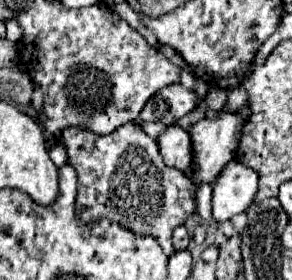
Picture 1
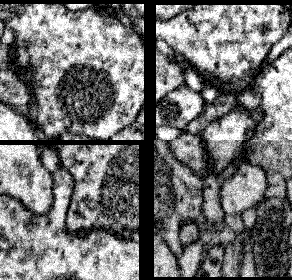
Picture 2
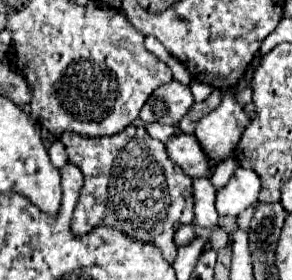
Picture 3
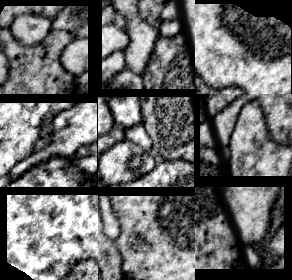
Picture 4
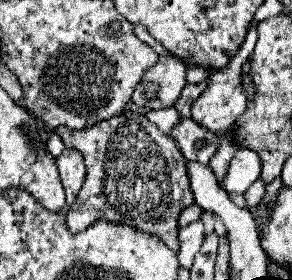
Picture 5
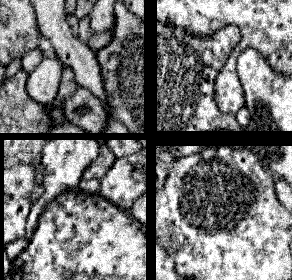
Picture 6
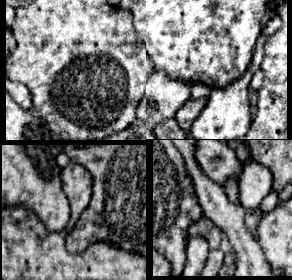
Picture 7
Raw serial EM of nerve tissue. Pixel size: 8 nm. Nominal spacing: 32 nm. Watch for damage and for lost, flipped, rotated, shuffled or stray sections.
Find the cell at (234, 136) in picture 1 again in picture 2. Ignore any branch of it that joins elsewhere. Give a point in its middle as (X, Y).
(229, 138)

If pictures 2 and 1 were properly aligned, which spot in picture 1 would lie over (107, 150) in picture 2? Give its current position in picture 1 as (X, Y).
(114, 145)

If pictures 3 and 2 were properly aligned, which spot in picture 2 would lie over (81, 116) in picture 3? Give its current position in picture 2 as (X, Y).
(79, 119)

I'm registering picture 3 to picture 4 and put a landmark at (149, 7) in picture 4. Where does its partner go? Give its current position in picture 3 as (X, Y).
(215, 243)

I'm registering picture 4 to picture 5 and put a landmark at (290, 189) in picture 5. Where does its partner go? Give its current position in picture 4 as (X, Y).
(46, 15)

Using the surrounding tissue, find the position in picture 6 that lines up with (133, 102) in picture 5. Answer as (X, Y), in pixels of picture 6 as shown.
(162, 169)

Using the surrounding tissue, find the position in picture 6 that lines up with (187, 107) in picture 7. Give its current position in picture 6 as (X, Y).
(102, 170)

